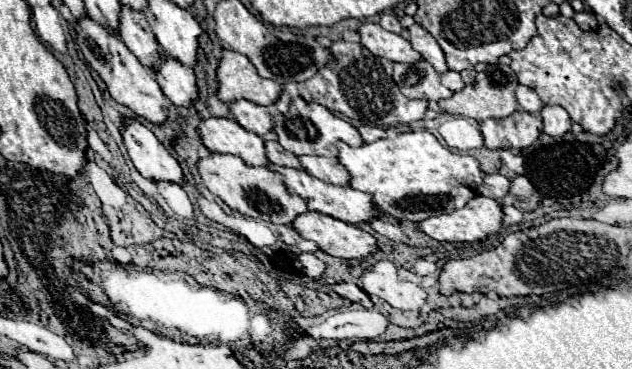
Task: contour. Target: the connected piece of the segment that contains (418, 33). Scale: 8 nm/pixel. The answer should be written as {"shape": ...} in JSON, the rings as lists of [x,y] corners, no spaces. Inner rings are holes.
{"shape":[[[413,23],[413,25],[409,27],[409,35],[411,35],[409,41],[411,41],[413,49],[415,49],[417,53],[421,53],[425,61],[429,61],[439,73],[449,71],[447,65],[445,65],[445,55],[443,55],[443,51],[441,51],[439,43],[433,39],[433,35],[429,35],[429,31],[425,31],[419,23]]]}

